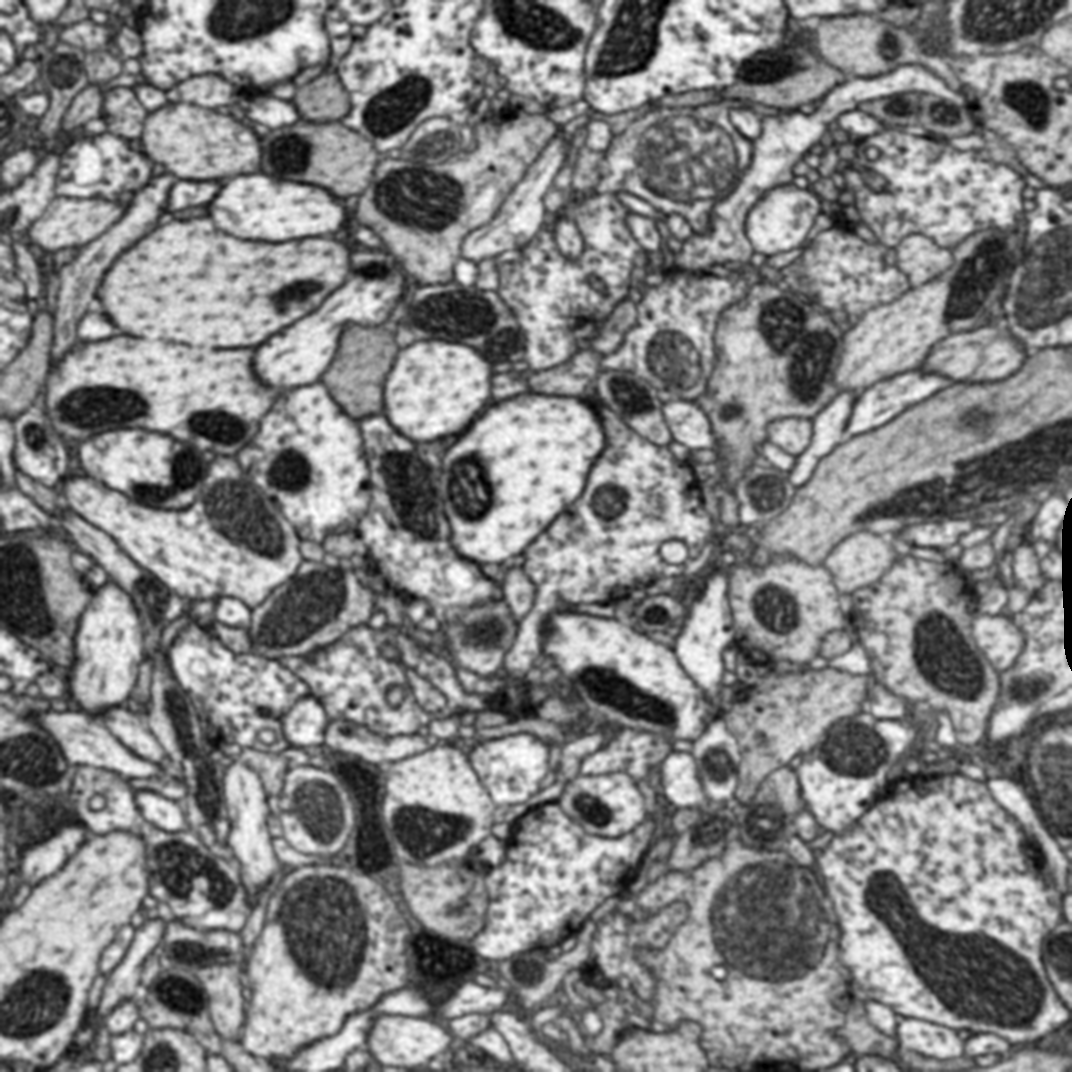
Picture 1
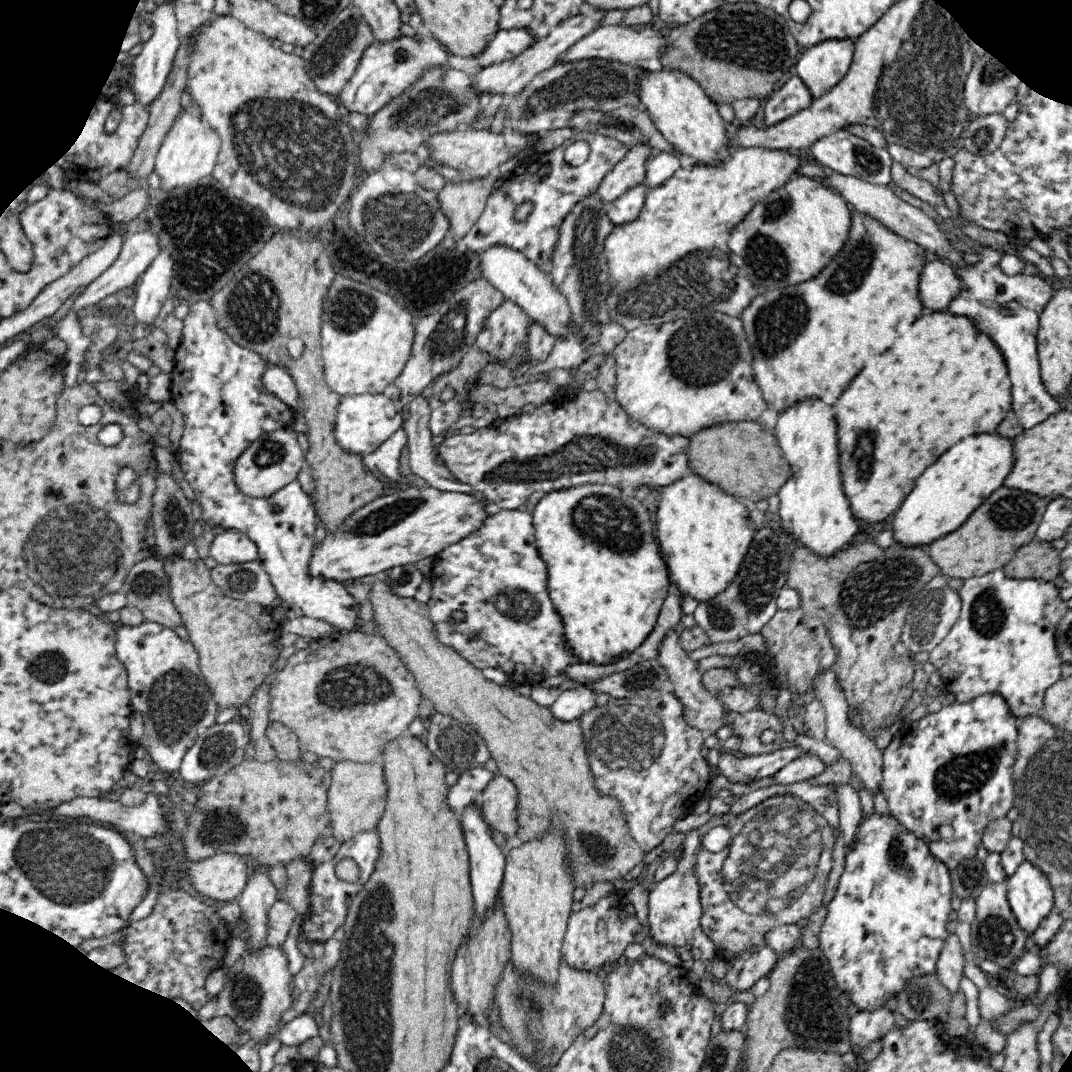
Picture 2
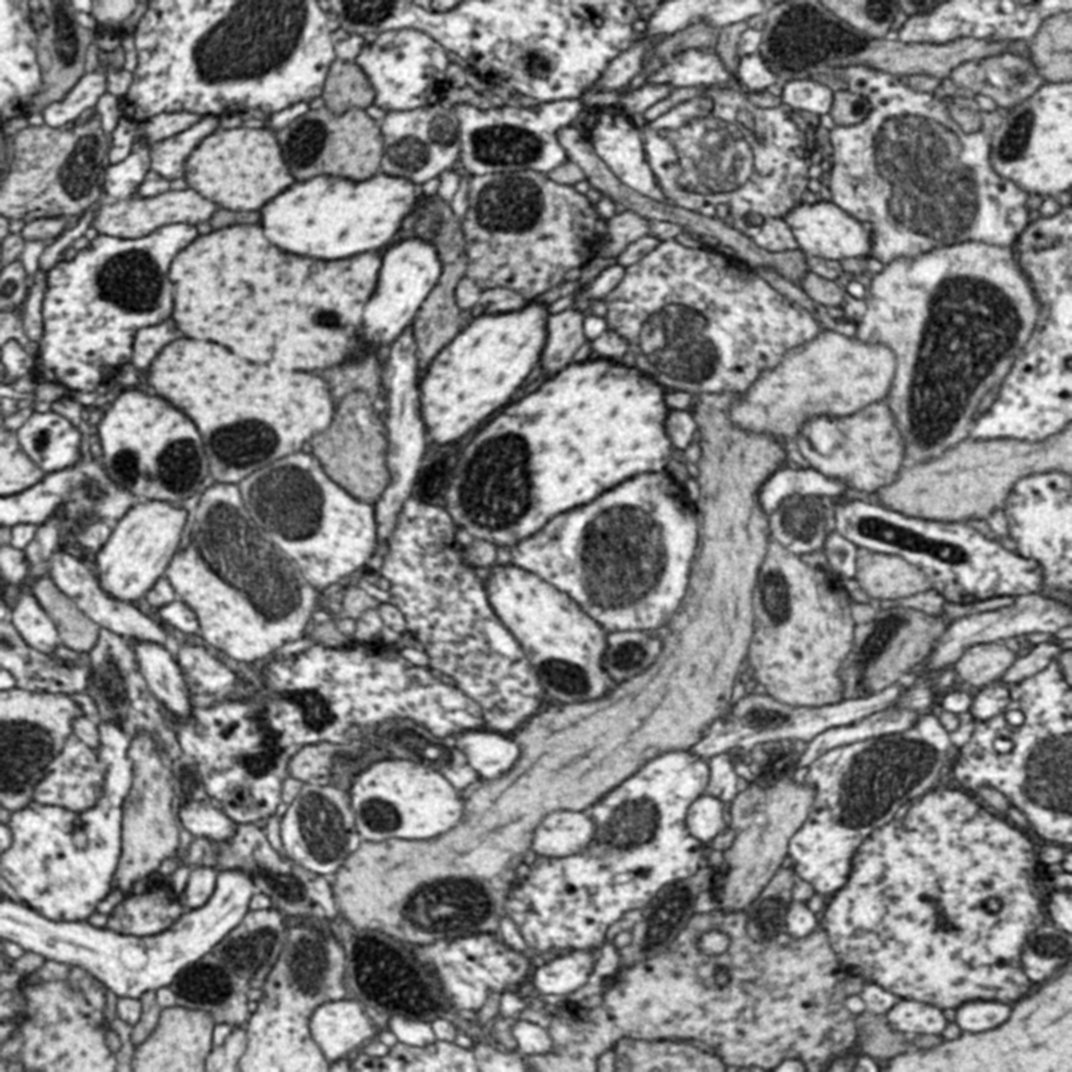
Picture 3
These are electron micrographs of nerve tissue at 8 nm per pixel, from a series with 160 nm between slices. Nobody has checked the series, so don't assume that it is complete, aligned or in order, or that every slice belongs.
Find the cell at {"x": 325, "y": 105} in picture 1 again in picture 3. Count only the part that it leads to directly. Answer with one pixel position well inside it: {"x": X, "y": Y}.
{"x": 346, "y": 86}

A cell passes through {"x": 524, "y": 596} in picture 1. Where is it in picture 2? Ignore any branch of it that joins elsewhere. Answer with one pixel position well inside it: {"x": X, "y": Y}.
{"x": 422, "y": 463}

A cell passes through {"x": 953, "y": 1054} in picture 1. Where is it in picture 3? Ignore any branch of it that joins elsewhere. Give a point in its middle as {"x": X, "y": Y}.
{"x": 909, "y": 1015}

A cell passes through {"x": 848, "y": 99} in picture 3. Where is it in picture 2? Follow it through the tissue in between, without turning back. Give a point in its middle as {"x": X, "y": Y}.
{"x": 723, "y": 1051}

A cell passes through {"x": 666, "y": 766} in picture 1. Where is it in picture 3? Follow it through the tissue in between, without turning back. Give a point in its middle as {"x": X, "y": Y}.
{"x": 706, "y": 820}

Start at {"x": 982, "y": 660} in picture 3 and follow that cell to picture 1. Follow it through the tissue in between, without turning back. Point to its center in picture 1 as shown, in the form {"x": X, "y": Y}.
{"x": 1000, "y": 642}

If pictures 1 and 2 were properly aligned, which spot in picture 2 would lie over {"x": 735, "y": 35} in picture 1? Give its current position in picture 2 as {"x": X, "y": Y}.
{"x": 854, "y": 967}

